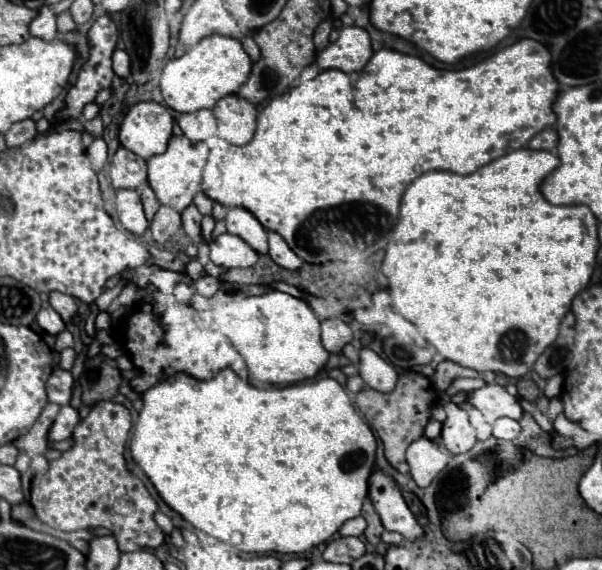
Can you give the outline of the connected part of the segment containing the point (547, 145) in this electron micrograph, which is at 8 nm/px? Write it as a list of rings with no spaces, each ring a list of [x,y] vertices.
[[[548,127],[544,131],[540,131],[538,135],[534,135],[528,143],[528,149],[542,149],[542,151],[554,151],[556,147],[556,129],[554,127]]]

